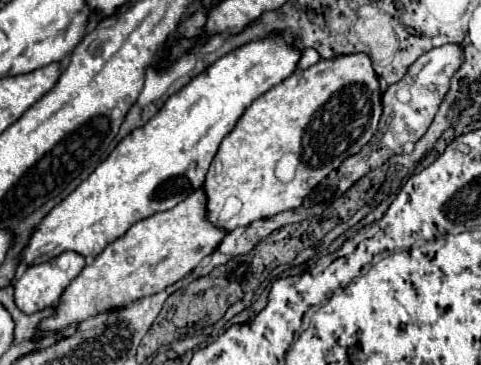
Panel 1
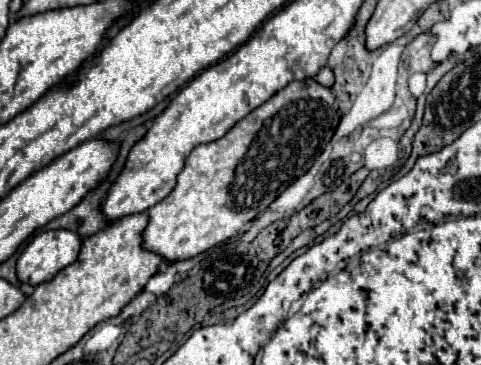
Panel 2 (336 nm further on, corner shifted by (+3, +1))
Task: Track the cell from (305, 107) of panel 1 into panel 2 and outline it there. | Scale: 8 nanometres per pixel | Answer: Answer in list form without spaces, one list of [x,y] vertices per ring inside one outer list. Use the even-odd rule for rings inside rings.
[[[313,78],[287,84],[263,106],[239,120],[223,138],[193,148],[173,192],[147,210],[149,224],[141,246],[167,262],[177,262],[195,258],[239,236],[247,222],[265,212],[285,188],[313,166],[339,120],[331,88],[317,84]]]

